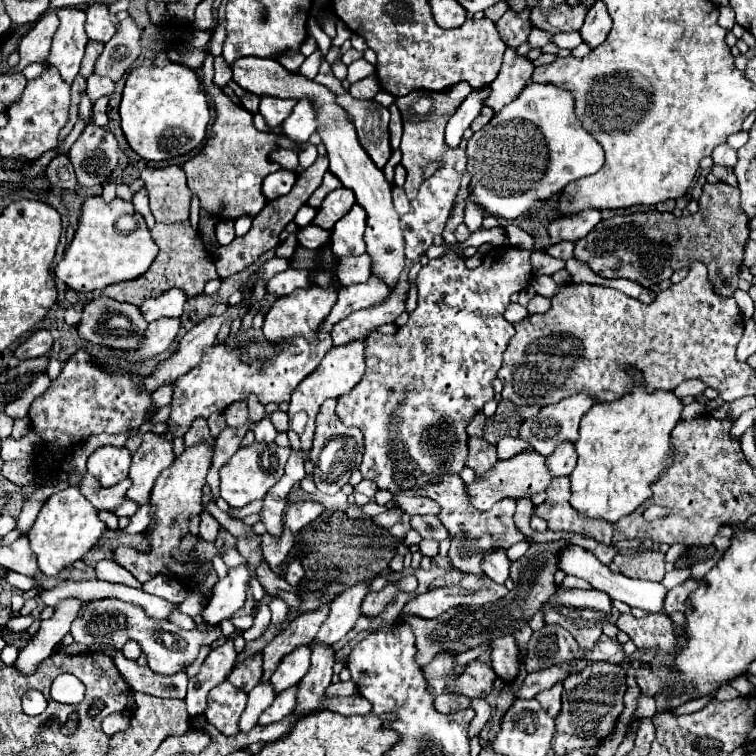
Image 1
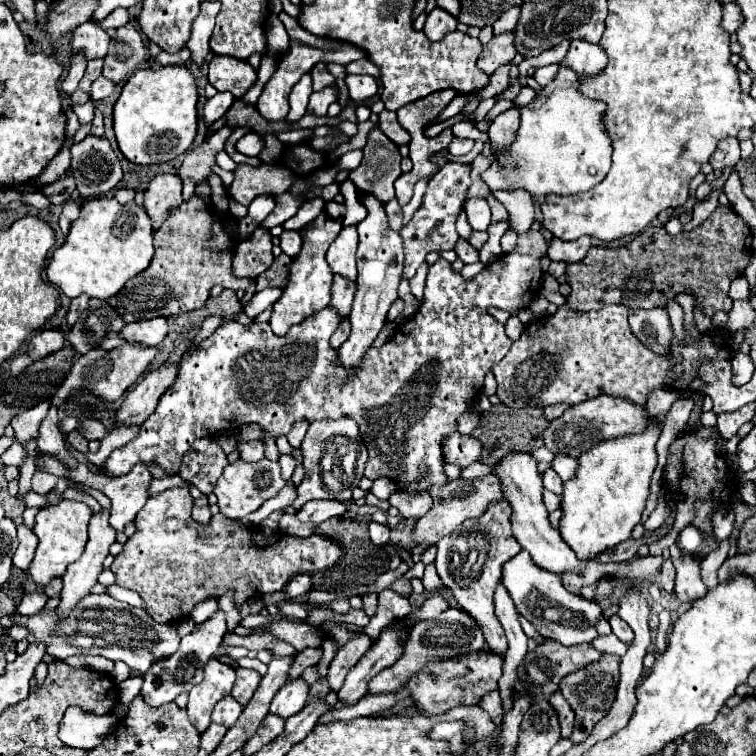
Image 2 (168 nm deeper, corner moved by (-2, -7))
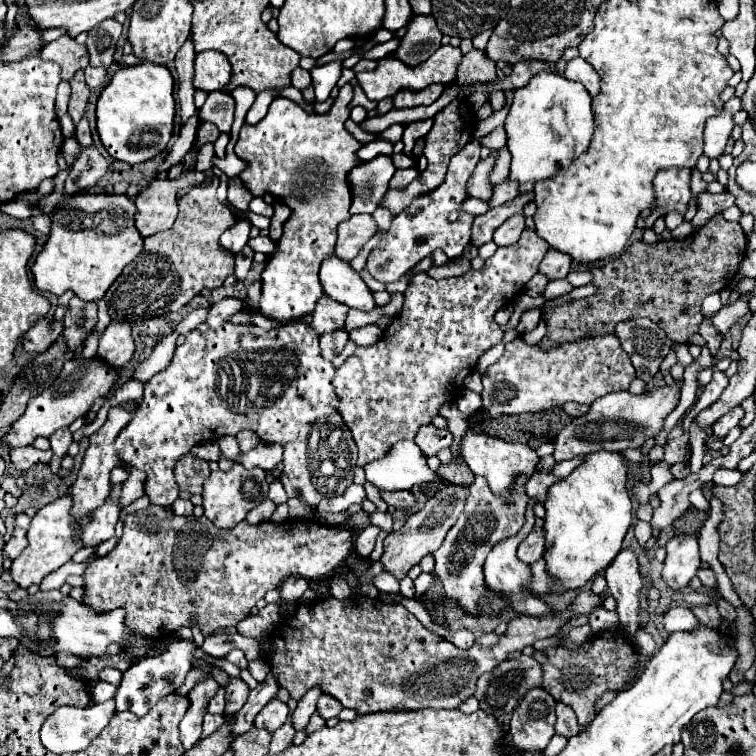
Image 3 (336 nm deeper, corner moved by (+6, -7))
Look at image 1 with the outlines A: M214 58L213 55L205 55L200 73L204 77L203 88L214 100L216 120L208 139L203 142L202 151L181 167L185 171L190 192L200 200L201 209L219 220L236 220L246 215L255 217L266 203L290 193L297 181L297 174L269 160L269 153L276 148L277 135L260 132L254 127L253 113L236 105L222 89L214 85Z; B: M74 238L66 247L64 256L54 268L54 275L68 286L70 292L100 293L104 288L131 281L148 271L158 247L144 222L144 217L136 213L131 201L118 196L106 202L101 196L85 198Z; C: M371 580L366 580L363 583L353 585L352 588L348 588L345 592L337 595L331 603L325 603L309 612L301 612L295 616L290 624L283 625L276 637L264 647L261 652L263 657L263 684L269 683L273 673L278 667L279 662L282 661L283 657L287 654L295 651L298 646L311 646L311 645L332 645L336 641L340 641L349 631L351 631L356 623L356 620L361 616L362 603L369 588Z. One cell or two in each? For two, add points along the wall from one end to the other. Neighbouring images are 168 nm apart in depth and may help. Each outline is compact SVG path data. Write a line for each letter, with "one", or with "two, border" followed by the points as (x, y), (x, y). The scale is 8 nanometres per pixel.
A: two, border (282, 168), (271, 172), (261, 182), (260, 189), (265, 203)
B: one
C: two, border (329, 603), (329, 612), (313, 636), (312, 644)

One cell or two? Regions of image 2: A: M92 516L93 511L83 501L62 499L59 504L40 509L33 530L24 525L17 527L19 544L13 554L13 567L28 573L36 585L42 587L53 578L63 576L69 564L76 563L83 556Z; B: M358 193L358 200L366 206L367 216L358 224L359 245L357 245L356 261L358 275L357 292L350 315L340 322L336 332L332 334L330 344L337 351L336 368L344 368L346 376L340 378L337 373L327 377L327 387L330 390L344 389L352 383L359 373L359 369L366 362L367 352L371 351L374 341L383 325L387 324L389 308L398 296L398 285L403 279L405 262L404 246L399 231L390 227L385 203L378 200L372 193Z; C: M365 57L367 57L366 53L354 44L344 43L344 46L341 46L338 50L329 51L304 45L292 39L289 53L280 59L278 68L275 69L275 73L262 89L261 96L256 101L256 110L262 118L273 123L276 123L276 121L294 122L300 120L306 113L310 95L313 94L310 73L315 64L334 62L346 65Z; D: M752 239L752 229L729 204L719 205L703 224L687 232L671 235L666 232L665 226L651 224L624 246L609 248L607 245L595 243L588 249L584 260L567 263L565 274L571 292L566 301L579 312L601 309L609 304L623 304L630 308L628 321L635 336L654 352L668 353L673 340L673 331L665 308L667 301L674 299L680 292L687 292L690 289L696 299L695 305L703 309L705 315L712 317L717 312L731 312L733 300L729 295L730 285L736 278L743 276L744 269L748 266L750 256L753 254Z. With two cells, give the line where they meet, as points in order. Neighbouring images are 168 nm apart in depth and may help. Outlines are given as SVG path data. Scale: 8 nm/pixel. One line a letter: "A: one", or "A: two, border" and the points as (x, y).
A: two, border (33, 530), (33, 534), (38, 541), (33, 558), (26, 571)
B: two, border (346, 318), (350, 324), (350, 331), (338, 350)
C: two, border (309, 73), (306, 71), (290, 90), (287, 120)
D: two, border (628, 307), (646, 308), (664, 307)

